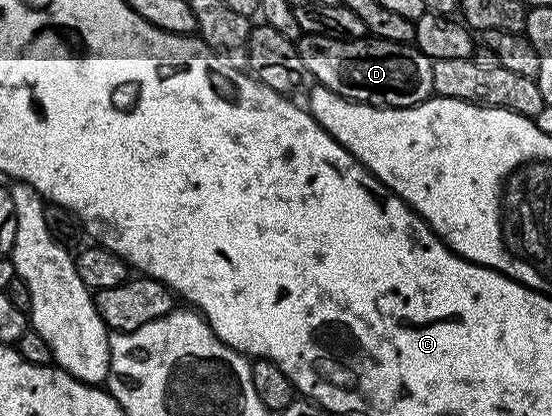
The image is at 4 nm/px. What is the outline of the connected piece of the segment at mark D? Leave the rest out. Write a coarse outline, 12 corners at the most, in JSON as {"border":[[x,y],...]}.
{"border":[[298,37],[321,87],[377,108],[434,96],[413,43]]}

